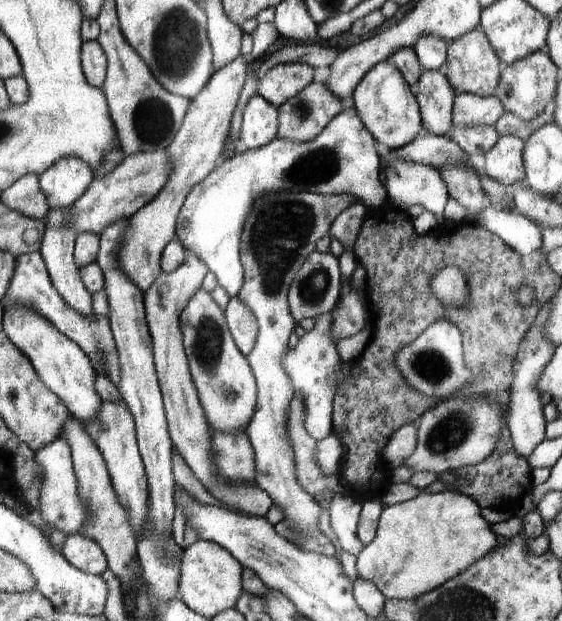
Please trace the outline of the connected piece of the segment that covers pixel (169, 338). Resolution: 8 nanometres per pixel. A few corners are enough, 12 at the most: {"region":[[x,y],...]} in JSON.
{"region":[[186,252],[144,293],[174,449],[225,505],[263,518],[259,486],[219,481],[179,318],[207,265]]}

